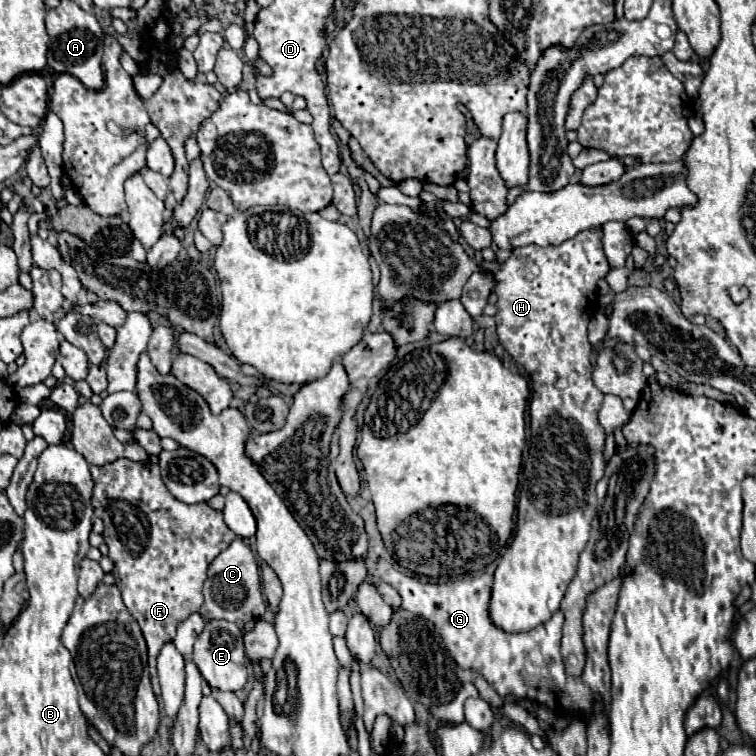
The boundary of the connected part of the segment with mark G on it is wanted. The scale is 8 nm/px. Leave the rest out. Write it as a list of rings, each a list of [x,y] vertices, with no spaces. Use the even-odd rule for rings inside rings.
[[[379,560],[375,570],[377,580],[391,584],[401,594],[401,606],[413,614],[419,614],[435,624],[439,630],[443,644],[447,646],[451,658],[461,668],[477,670],[493,688],[495,692],[515,698],[529,698],[537,704],[547,704],[555,714],[583,714],[583,710],[591,710],[593,700],[599,696],[605,704],[611,702],[611,672],[607,662],[607,640],[609,640],[609,626],[615,614],[617,594],[621,588],[621,578],[615,578],[595,590],[587,600],[585,610],[585,650],[587,650],[587,664],[579,678],[567,676],[565,670],[559,670],[559,642],[561,642],[561,628],[563,628],[563,614],[555,614],[547,624],[533,628],[529,632],[509,634],[501,628],[495,628],[489,618],[489,598],[491,598],[491,584],[493,576],[485,572],[475,572],[473,576],[467,574],[463,578],[455,578],[453,582],[437,584],[437,582],[419,582],[407,574],[397,572],[385,560]]]

